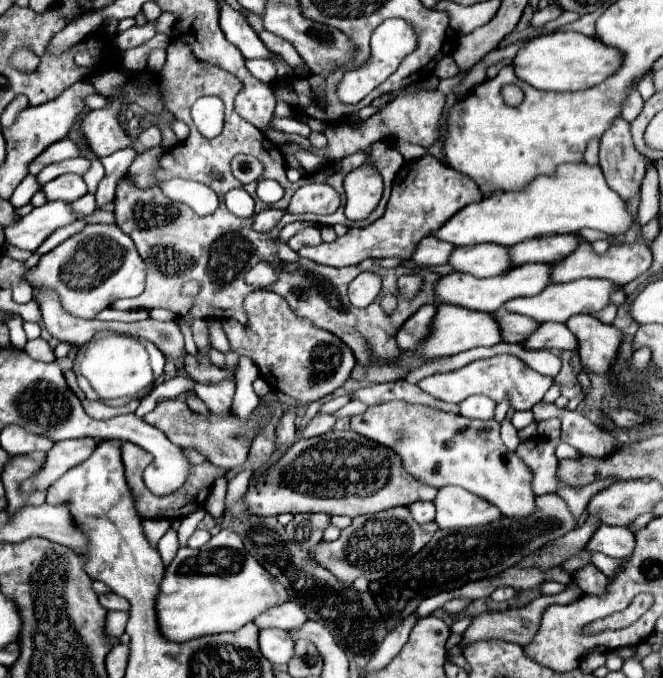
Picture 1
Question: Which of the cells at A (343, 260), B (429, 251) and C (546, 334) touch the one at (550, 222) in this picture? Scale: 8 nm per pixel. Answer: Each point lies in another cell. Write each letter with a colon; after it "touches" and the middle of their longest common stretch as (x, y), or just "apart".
A: touches (454, 214)
B: touches (444, 240)
C: apart

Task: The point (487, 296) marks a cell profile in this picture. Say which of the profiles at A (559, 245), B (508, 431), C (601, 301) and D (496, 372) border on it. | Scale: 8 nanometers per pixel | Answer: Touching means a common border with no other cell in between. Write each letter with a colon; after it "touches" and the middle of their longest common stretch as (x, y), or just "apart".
A: touches (531, 262)
B: apart
C: touches (528, 296)
D: apart

